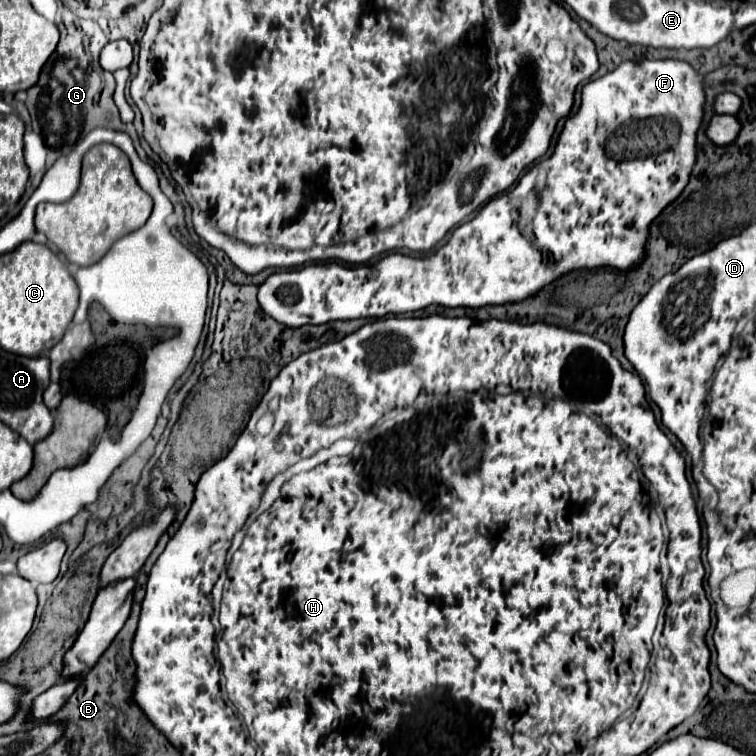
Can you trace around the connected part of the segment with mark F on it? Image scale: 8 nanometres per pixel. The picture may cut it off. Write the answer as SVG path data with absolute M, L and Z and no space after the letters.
M622 62L610 74L592 80L582 88L582 104L576 114L566 118L552 156L526 172L508 194L488 202L473 219L460 224L452 238L436 252L418 258L393 252L370 266L342 266L330 262L276 272L258 288L260 308L284 326L300 328L304 324L318 326L334 320L382 318L386 314L422 310L430 304L446 308L514 304L538 294L544 286L576 270L636 270L646 258L650 224L660 210L682 194L690 180L698 158L696 136L704 116L704 102L704 76L688 62Z

